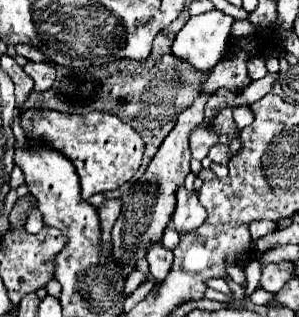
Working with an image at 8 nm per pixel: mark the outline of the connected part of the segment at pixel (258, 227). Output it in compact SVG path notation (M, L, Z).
M253 221L253 223L249 225L251 239L255 239L255 241L257 241L259 237L263 237L263 235L271 233L275 227L277 227L277 223L275 223L275 221Z

